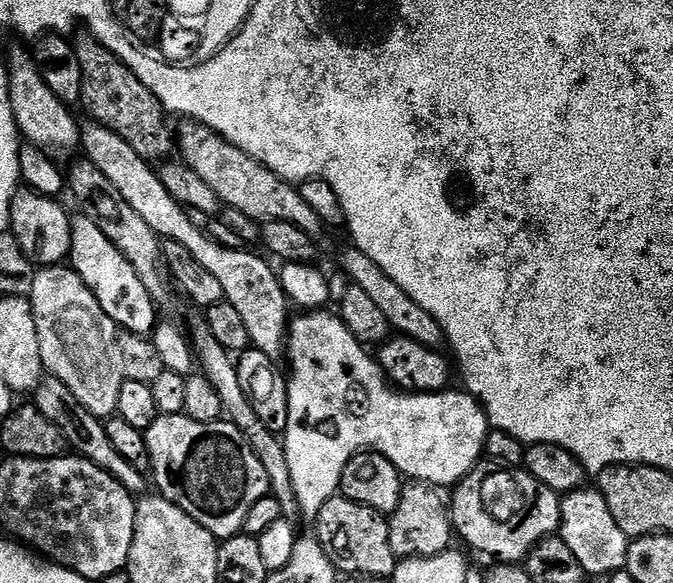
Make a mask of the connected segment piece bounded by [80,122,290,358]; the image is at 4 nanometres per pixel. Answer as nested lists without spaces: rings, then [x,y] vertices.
[[[95,122],[80,124],[80,148],[83,155],[106,178],[110,178],[110,186],[126,198],[130,210],[138,213],[138,218],[144,219],[146,226],[154,230],[161,241],[173,240],[182,246],[206,270],[206,274],[214,274],[218,283],[222,286],[222,294],[234,310],[238,310],[242,317],[246,330],[250,333],[252,347],[262,354],[276,358],[285,351],[286,333],[290,327],[290,301],[284,295],[280,285],[279,275],[267,264],[269,261],[263,255],[255,256],[255,251],[227,248],[216,239],[209,236],[203,227],[200,228],[191,220],[189,209],[183,208],[179,202],[162,186],[159,171],[143,160],[132,146],[112,130]]]

